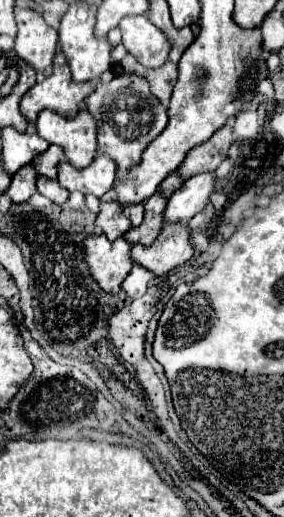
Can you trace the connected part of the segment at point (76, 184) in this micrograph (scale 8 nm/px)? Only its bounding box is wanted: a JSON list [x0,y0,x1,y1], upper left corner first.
[58,154,116,198]

